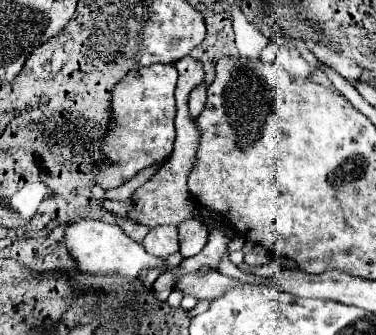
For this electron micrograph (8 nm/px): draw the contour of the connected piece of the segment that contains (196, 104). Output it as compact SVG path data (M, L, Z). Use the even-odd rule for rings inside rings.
M199 85L199 87L195 87L191 91L191 95L189 95L189 115L191 117L199 117L201 115L203 105L205 105L205 93L207 93L207 89L203 85Z

